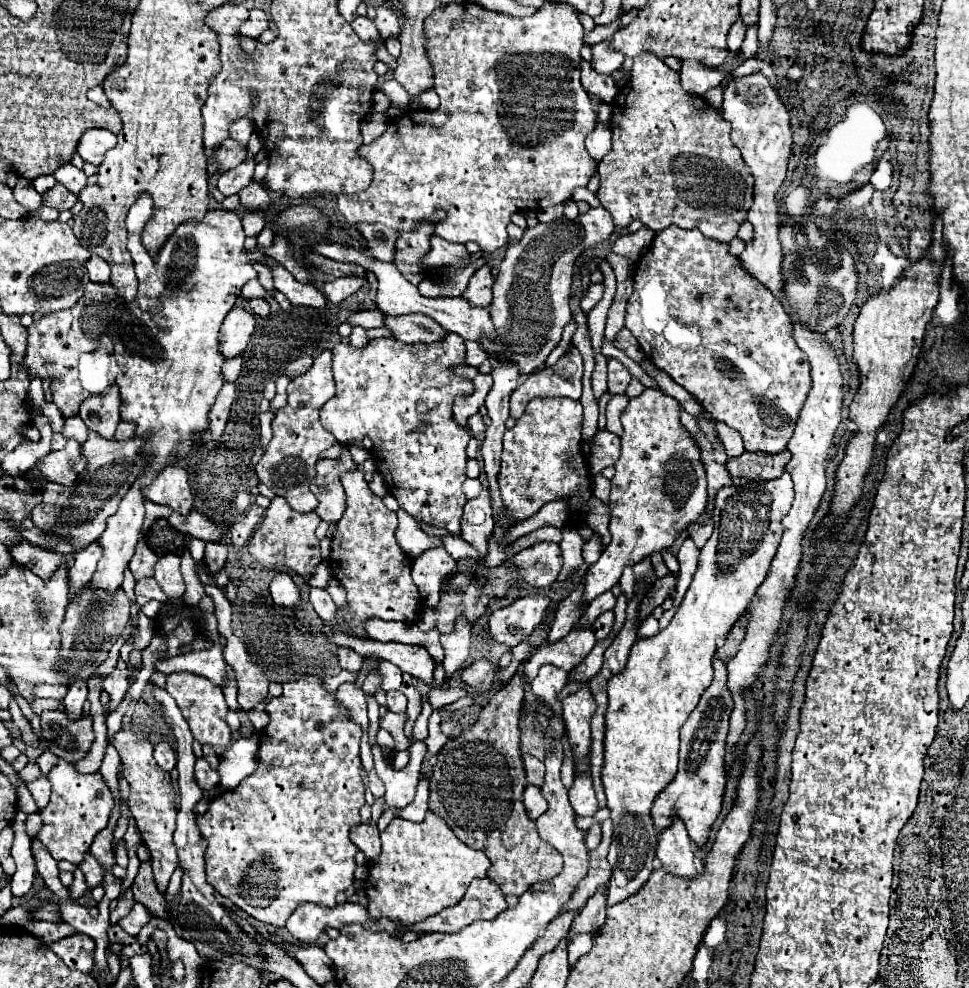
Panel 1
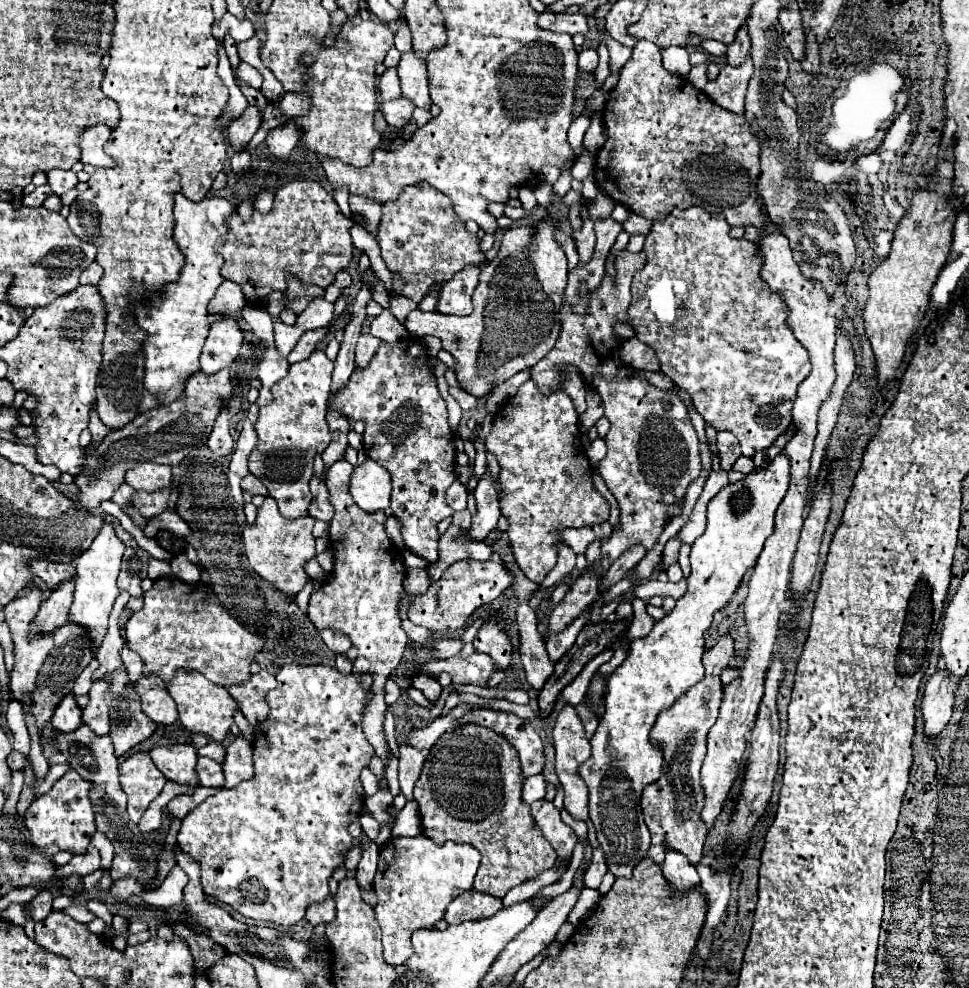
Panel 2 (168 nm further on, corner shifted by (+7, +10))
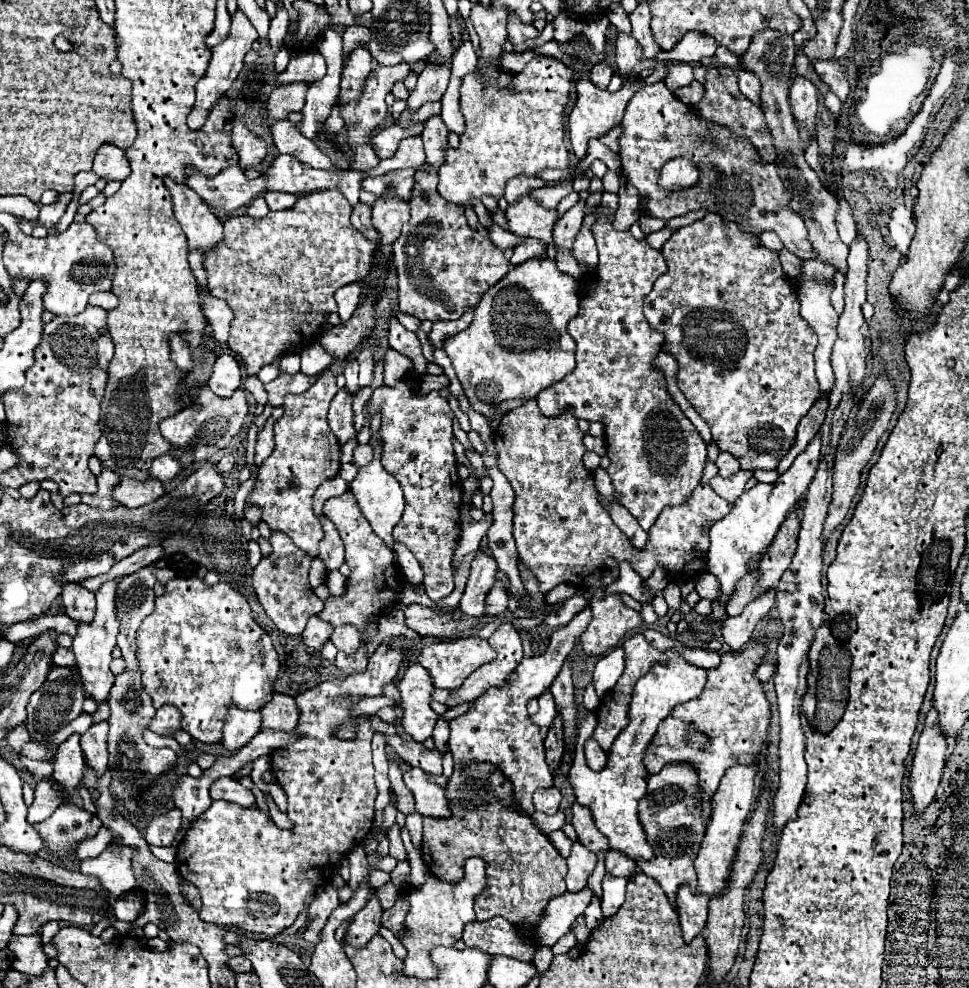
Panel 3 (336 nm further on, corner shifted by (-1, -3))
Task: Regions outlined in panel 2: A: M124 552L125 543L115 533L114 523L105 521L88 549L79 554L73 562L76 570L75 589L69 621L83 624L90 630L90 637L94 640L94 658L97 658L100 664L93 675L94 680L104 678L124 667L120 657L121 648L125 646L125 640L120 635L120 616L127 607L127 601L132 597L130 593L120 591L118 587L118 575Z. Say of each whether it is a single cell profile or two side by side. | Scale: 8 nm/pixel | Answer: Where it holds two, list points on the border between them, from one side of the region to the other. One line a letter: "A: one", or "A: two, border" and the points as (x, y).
A: two, border (121, 591), (112, 604), (104, 636), (95, 650)

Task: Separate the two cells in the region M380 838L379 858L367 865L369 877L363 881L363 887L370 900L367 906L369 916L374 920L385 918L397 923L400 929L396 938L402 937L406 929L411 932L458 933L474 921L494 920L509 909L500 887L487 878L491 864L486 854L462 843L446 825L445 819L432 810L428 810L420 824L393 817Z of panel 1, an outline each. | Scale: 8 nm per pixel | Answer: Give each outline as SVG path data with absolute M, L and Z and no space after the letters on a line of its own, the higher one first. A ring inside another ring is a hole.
M428 810L420 824L393 817L386 831L380 834L380 838L379 858L367 865L369 877L363 881L363 887L370 900L367 906L369 916L374 920L385 918L397 923L400 929L397 930L396 938L402 937L410 926L457 905L472 881L487 878L487 871L491 865L483 851L462 843L462 840L456 838L454 832L446 825L445 819L434 814L432 810Z
M488 878L476 879L467 887L466 894L457 905L448 907L407 930L458 933L474 921L496 919L500 913L509 909L506 903L505 895L494 881Z

